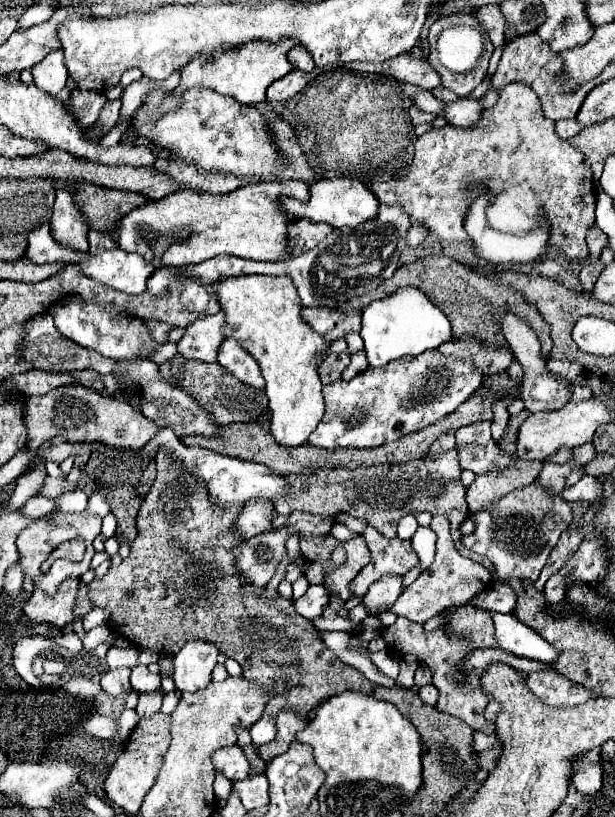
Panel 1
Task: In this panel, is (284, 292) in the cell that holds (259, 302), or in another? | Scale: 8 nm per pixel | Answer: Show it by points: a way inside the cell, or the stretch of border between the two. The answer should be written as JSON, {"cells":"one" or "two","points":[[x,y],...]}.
{"cells":"one","points":[[272,296]]}

